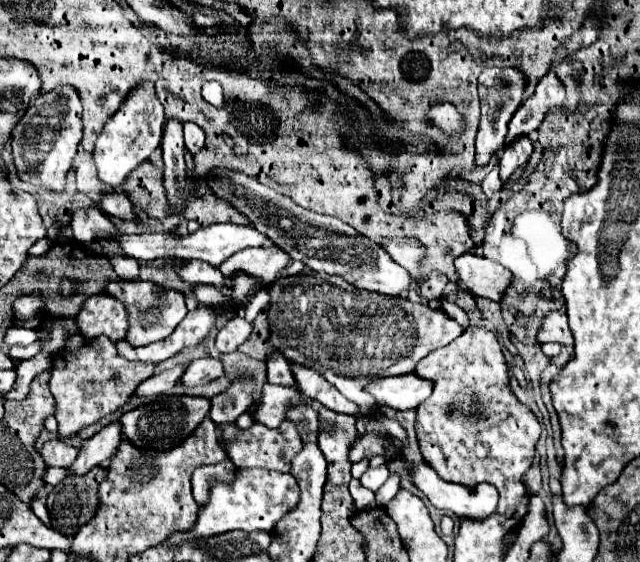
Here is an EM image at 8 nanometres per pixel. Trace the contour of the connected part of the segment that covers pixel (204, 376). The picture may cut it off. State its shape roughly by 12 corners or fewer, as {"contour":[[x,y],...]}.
{"contour":[[215,357],[193,361],[181,381],[187,387],[209,383],[223,375]]}

